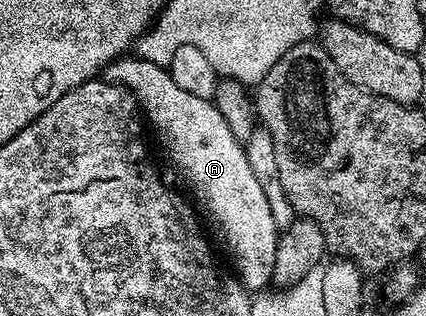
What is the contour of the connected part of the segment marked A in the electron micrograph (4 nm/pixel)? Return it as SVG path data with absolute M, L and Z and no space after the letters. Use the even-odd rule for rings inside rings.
M137 56L118 58L106 67L104 74L109 81L126 87L134 95L145 121L154 125L171 164L178 169L179 176L190 185L191 192L202 201L207 216L214 221L214 226L218 229L231 260L234 261L233 269L242 285L250 292L265 291L265 286L269 287L274 277L276 244L280 229L273 222L272 210L268 208L268 200L264 200L264 190L260 188L256 176L252 173L252 164L248 164L245 145L238 142L236 136L232 136L228 124L224 124L224 116L220 116L213 101L192 96L192 92L184 92L184 88L178 87L176 80L172 80L167 67L157 66Z

